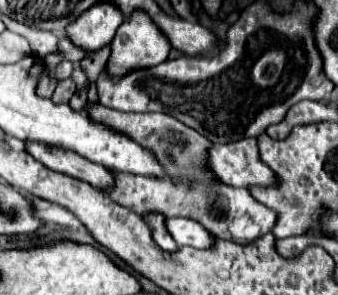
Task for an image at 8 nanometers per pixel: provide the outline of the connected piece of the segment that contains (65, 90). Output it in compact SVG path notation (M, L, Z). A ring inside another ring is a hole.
M61 80L52 95L52 101L55 104L68 103L76 90L76 85L72 80Z

